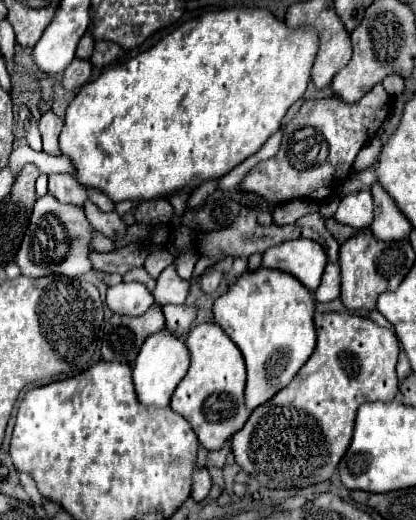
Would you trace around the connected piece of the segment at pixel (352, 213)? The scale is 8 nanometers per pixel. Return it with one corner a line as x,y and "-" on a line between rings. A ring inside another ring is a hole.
355,192
341,200
335,216
339,224
347,224
355,230
367,228
369,220
373,220
373,200
371,192

